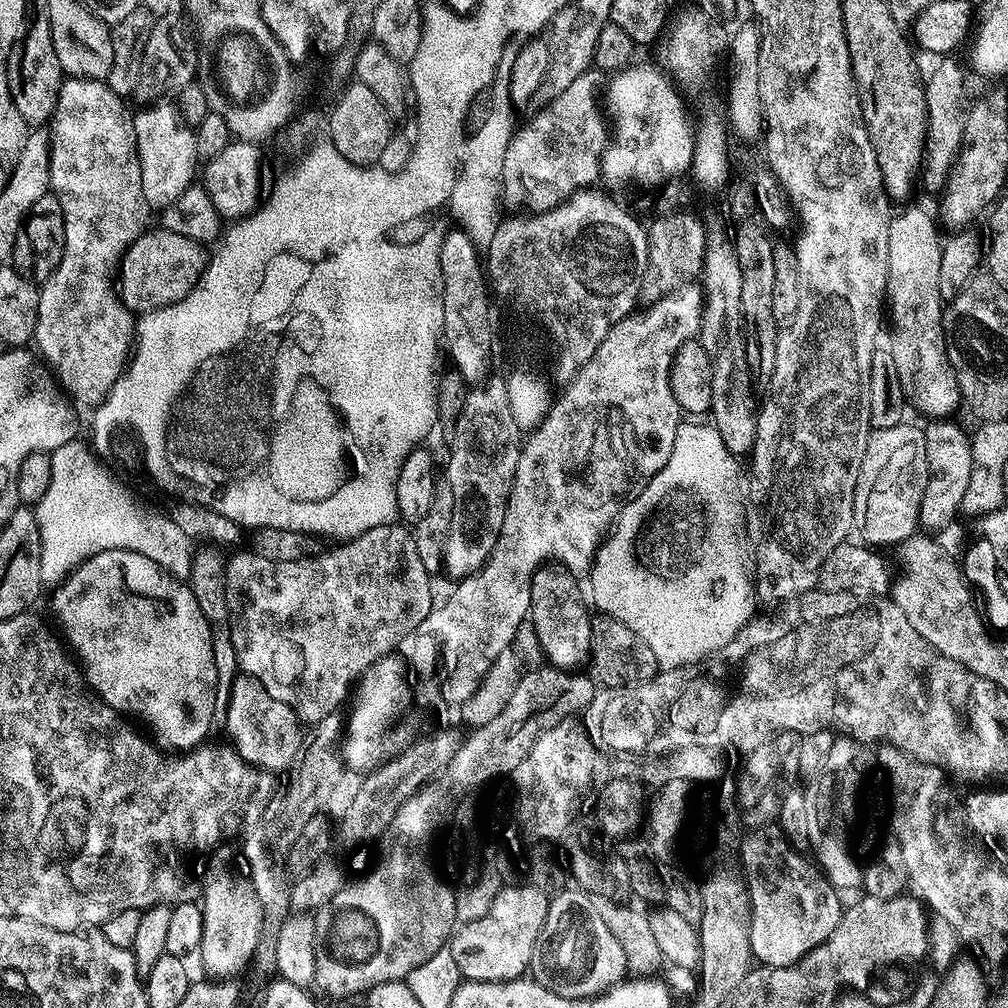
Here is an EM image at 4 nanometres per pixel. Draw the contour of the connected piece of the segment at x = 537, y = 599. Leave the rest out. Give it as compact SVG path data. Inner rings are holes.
M555 562L541 566L532 579L530 625L544 651L543 659L556 669L580 670L590 660L590 612L584 609L576 580L573 573Z

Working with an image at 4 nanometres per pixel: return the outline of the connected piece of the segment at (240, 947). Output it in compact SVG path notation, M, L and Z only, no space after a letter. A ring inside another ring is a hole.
M212 860L204 872L202 884L202 907L204 921L198 949L200 964L212 978L232 978L235 972L249 965L252 953L259 938L260 908L255 898L251 882L242 878L241 873L227 868L220 860Z

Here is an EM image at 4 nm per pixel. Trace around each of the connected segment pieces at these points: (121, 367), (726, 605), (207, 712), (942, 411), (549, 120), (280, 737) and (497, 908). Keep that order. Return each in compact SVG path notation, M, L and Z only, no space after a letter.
M75 78L65 79L64 85L60 88L60 97L56 103L56 109L50 121L50 139L52 141L52 161L50 162L50 185L51 195L58 198L58 206L62 206L62 214L66 222L66 246L62 254L62 262L58 262L58 266L54 270L54 274L50 274L50 278L46 278L39 285L40 297L38 298L38 318L36 319L36 334L34 344L40 347L39 355L42 357L43 363L54 373L59 385L64 389L65 393L77 405L85 404L89 410L95 409L103 404L108 395L112 393L120 377L126 372L130 363L130 357L134 351L134 341L136 339L136 321L132 309L128 308L120 298L117 285L114 281L118 276L118 269L124 255L128 253L129 246L132 245L149 227L148 215L150 209L146 202L146 194L142 194L142 170L140 169L140 159L138 158L138 150L136 149L136 135L132 129L133 113L128 112L125 97L114 94L114 90L110 90L107 83L103 80L77 80Z
M704 422L681 423L674 438L674 450L666 466L662 466L662 470L658 470L658 474L650 478L648 485L634 499L628 501L616 516L616 523L612 525L610 535L601 544L590 573L595 611L618 618L622 626L630 626L630 630L634 630L634 634L638 634L638 638L642 638L642 642L646 642L646 646L654 650L654 658L661 669L696 664L710 654L722 650L722 646L726 646L726 642L730 642L730 638L734 638L734 634L738 634L738 630L742 630L742 626L752 619L757 611L756 604L758 605L758 597L754 591L754 572L750 567L750 545L744 527L746 492L742 487L742 480L740 484L741 461L736 459L730 450L726 450L722 434L718 434L716 427L708 422L700 423Z
M115 548L106 550L102 554L94 554L86 562L82 562L75 570L70 573L55 589L52 596L52 608L56 611L56 616L60 619L60 624L64 627L63 635L68 635L67 643L74 653L83 673L84 682L100 697L105 700L115 712L129 714L128 712L137 712L146 723L152 727L151 735L155 741L162 746L166 744L170 750L186 750L197 745L208 732L208 727L212 724L212 715L218 712L216 707L216 667L214 666L214 650L212 649L212 635L210 626L198 610L198 598L194 598L191 588L182 580L177 580L168 572L163 572L157 564L150 562L137 552L131 552L125 548Z
M908 208L905 212L900 212L891 217L888 222L888 245L890 246L890 266L888 267L888 290L886 293L886 308L890 313L892 311L892 344L890 343L890 351L894 358L894 366L898 366L898 382L902 382L902 390L904 391L905 401L909 405L912 404L924 416L932 416L928 418L948 418L952 411L957 407L961 407L960 387L956 381L954 370L950 366L950 358L946 354L946 342L944 341L944 327L942 326L942 318L944 317L945 305L940 299L940 291L938 290L938 270L942 270L942 235L936 230L937 221L924 208Z
M585 74L577 78L554 102L533 111L533 116L513 131L506 146L506 158L502 158L500 186L505 205L513 204L516 210L545 212L573 196L579 188L597 183L600 159L610 134L590 77Z
M240 674L233 680L223 716L231 747L248 764L254 764L262 770L277 770L286 767L293 759L292 764L301 755L302 721L294 714L294 710L290 710L290 706L286 706L286 702L270 698L270 694L266 694L266 686L262 686L262 682L254 677Z
M527 882L509 883L501 887L490 910L474 922L460 924L446 945L461 977L482 982L521 979L532 963L532 947L546 922L549 899L549 893Z

